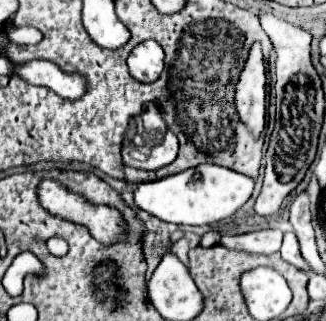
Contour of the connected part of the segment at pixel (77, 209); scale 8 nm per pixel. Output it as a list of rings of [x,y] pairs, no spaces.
[[[41,180],[41,184],[37,186],[37,196],[39,196],[39,204],[45,206],[45,210],[49,210],[57,218],[83,224],[85,228],[89,228],[95,240],[103,244],[117,244],[125,240],[125,220],[117,208],[109,208],[107,204],[93,204],[85,196],[67,190],[59,180]]]

